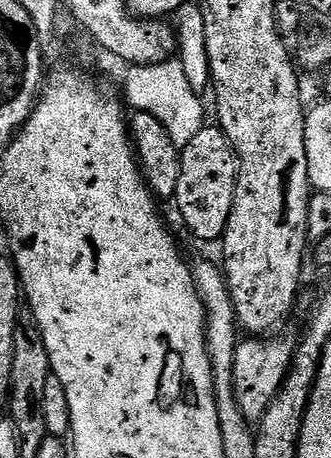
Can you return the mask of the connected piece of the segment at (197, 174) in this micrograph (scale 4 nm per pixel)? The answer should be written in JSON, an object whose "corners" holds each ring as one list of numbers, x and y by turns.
{"corners":[[206,127,181,150,181,170,177,184,177,213,181,221,201,241,220,242,225,235,227,219,237,186,237,152,220,127]]}

